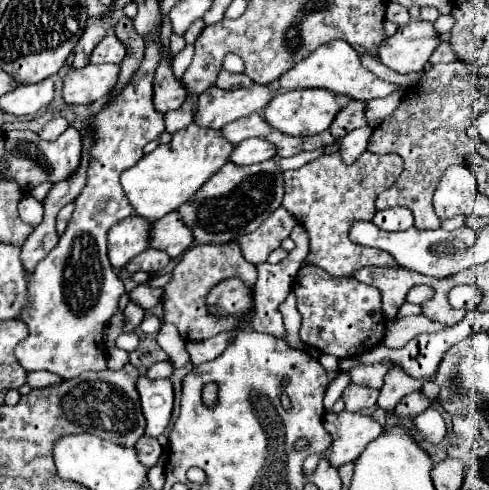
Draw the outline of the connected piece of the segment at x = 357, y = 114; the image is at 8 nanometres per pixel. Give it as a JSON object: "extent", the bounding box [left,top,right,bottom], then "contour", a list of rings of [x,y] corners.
{"extent":[330,101,366,139],"contour":[[[350,101],[334,119],[334,123],[330,125],[330,133],[340,139],[344,137],[348,131],[366,125],[366,117],[364,117],[364,103],[362,101]]]}

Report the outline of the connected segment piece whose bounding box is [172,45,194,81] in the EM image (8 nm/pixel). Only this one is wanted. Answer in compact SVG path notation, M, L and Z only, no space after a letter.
M186 45L186 49L178 53L178 55L173 58L172 69L178 80L182 81L182 77L190 65L190 61L192 61L193 55L194 47L192 47L192 45Z

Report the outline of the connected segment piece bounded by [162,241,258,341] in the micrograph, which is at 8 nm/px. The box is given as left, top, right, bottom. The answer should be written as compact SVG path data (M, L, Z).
M230 241L230 243L224 243L224 245L198 245L198 247L188 249L182 255L180 263L174 267L170 283L164 285L164 299L162 299L164 321L176 325L184 341L202 341L202 339L210 339L210 337L214 337L222 331L238 329L240 323L242 323L240 317L212 315L208 305L206 305L208 293L220 281L232 279L232 277L244 281L244 285L248 285L250 289L254 289L256 279L258 279L256 265L252 265L250 261L244 259L238 241Z

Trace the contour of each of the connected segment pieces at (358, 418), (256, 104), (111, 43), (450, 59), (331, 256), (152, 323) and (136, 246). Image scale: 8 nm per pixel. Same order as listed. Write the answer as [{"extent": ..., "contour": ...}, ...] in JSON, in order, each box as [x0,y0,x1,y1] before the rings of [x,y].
[{"extent":[324,413,384,467],"contour":[[[330,413],[324,417],[324,427],[332,433],[334,447],[326,453],[328,461],[334,467],[342,467],[344,463],[352,463],[358,455],[372,443],[384,429],[370,415],[362,413]]]},{"extent":[194,85,276,129],"contour":[[[252,85],[248,89],[218,89],[210,87],[198,97],[198,111],[194,121],[202,127],[222,129],[224,125],[248,117],[252,113],[262,113],[276,93],[268,85]]]},{"extent":[90,35,126,63],"contour":[[[106,35],[92,51],[90,63],[122,63],[124,55],[126,47],[122,45],[122,41],[116,39],[116,35]]]},{"extent":[430,41,458,63],"contour":[[[446,41],[446,43],[440,43],[438,47],[436,47],[436,51],[432,53],[432,57],[430,57],[430,63],[454,63],[458,57],[456,57],[456,53],[452,53],[454,49],[452,49],[452,45]]]},{"extent":[282,151,402,277],"contour":[[[370,151],[362,153],[352,165],[344,165],[340,155],[332,153],[322,155],[300,169],[284,171],[286,193],[282,207],[288,209],[310,235],[310,255],[306,257],[306,263],[318,265],[334,277],[354,275],[366,265],[396,265],[396,261],[386,251],[352,243],[348,239],[348,229],[352,221],[374,217],[376,197],[392,187],[392,183],[400,177],[400,171],[402,159],[398,155],[376,155]]]},{"extent":[140,315,160,333],"contour":[[[146,315],[146,317],[142,319],[142,323],[140,323],[140,329],[142,329],[144,333],[158,333],[158,329],[160,329],[160,319],[158,319],[156,315]]]},{"extent":[108,215,152,267],"contour":[[[132,215],[108,231],[108,255],[112,267],[124,267],[132,257],[150,247],[152,221]]]}]

